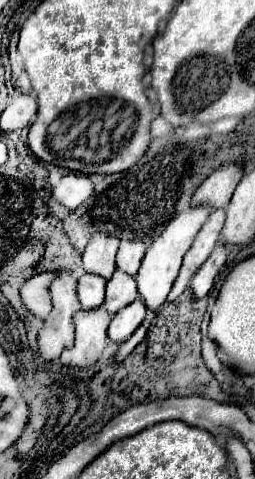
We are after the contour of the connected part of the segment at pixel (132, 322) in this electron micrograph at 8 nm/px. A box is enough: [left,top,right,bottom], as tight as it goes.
[109,298,147,344]

